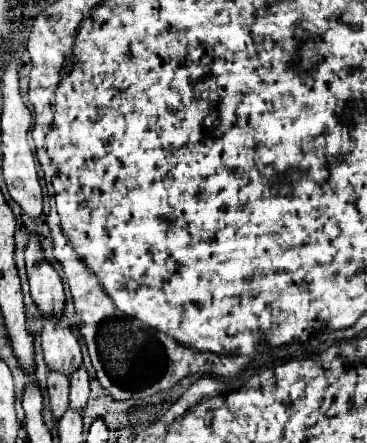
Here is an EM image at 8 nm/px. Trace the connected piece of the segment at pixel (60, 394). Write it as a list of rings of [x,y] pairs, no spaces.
[[[49,370],[47,390],[49,390],[49,402],[51,402],[53,418],[59,420],[61,412],[65,412],[65,408],[69,406],[69,378],[65,378],[63,372]]]

